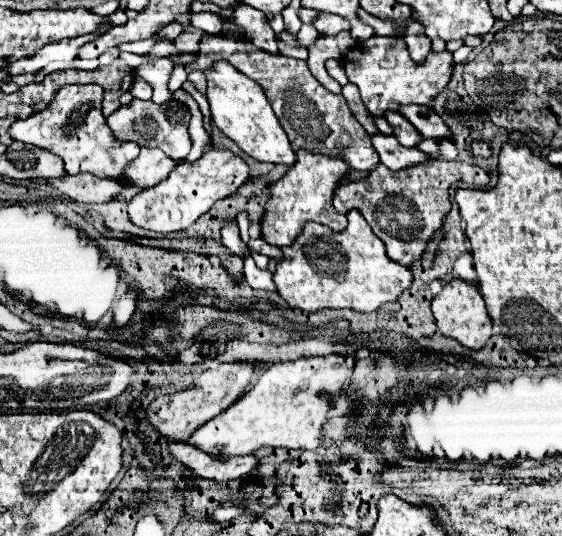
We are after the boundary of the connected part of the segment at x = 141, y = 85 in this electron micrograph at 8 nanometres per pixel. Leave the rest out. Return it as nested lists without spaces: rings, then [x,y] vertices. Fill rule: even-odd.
[[[140,76],[134,78],[134,84],[132,84],[130,92],[132,92],[134,98],[152,98],[152,86],[146,80],[142,80]]]

